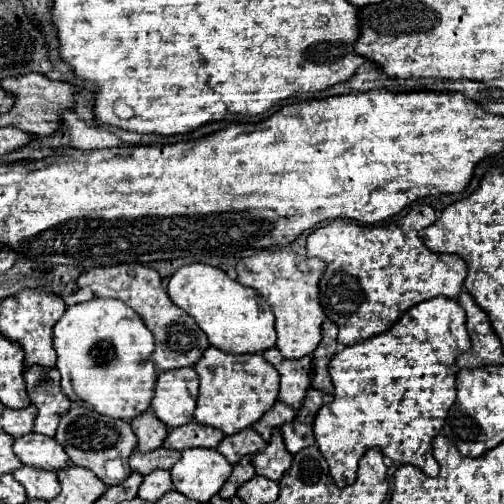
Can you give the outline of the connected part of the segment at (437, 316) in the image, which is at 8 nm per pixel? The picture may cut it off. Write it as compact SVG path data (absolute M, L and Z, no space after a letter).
M431 298L411 306L387 332L361 340L361 344L345 346L329 362L333 380L333 402L323 404L313 422L313 434L321 454L325 456L331 478L339 488L351 484L357 476L359 458L369 448L381 448L397 464L413 464L427 476L437 476L439 464L433 458L431 440L439 434L447 410L457 398L455 358L471 348L465 328L465 310L455 298Z

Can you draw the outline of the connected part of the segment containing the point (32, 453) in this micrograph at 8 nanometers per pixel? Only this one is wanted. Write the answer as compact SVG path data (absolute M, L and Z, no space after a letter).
M29 432L25 436L19 436L13 440L13 452L15 456L33 468L43 470L59 470L69 464L69 458L61 444L57 444L55 438L43 436L37 432Z

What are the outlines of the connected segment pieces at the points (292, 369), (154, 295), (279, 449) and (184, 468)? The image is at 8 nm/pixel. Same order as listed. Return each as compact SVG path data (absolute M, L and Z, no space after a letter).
M269 348L263 352L263 358L275 366L275 370L281 376L279 384L279 400L289 404L291 408L299 410L305 392L311 384L313 368L311 368L311 356L303 356L299 360L287 360L281 356L279 348Z
M117 264L117 266L97 266L87 270L85 274L79 276L77 280L79 286L89 286L95 296L99 298L119 298L127 306L131 306L147 324L151 334L155 336L155 352L153 352L153 362L159 370L171 370L171 368L183 368L183 366L193 366L205 348L209 346L207 336L203 336L201 328L183 312L179 306L171 302L167 296L161 276L157 270L141 266L141 264Z
M277 428L273 432L273 436L271 436L271 442L265 448L265 454L269 454L269 464L265 468L257 466L257 474L265 476L269 480L279 480L283 476L283 472L291 466L293 456L285 450L285 446L281 442L281 434L279 434Z
M189 448L183 450L181 460L169 472L173 478L173 490L191 500L209 502L211 496L221 490L231 470L233 466L217 450Z

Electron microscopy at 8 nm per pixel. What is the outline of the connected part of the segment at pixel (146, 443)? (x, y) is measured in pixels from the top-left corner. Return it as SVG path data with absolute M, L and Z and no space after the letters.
M151 410L143 412L143 416L137 416L135 420L129 422L137 440L139 440L139 450L141 452L149 452L149 450L155 450L159 446L163 446L163 440L169 432L169 428L159 420L155 418L155 414Z

